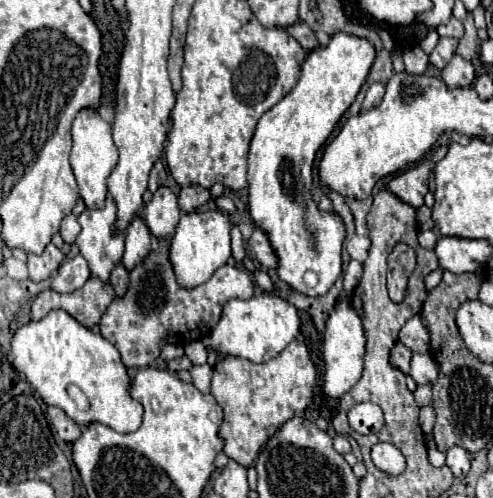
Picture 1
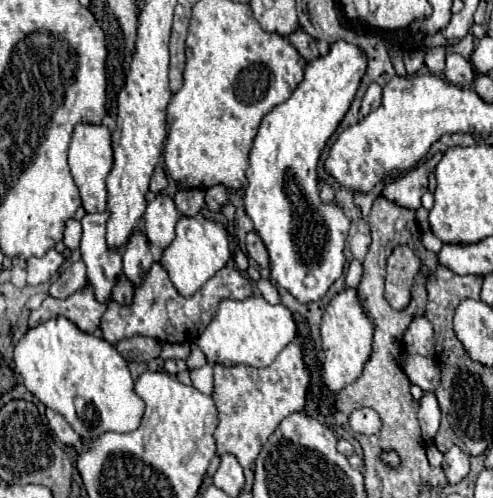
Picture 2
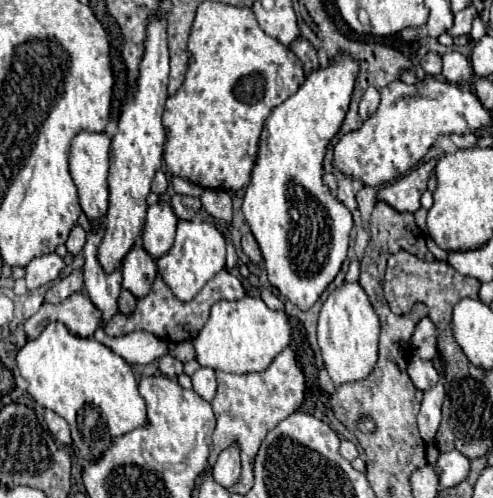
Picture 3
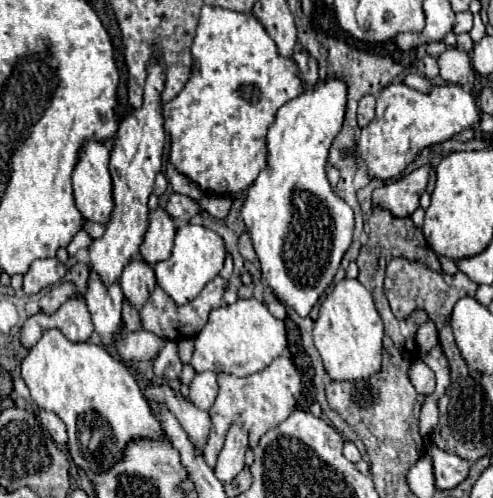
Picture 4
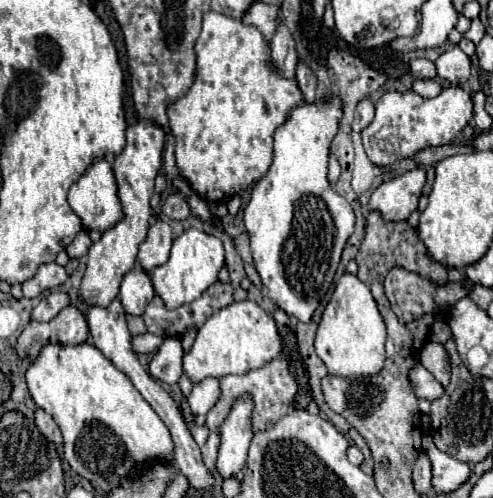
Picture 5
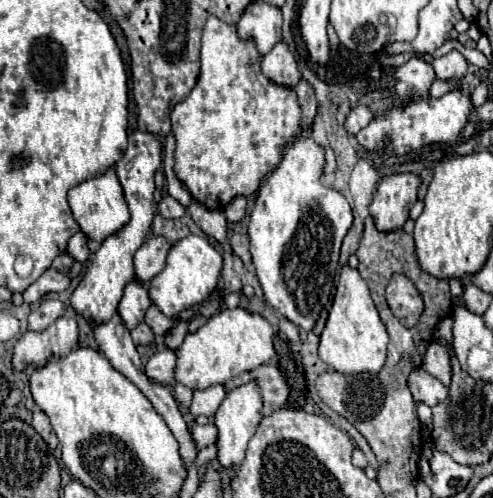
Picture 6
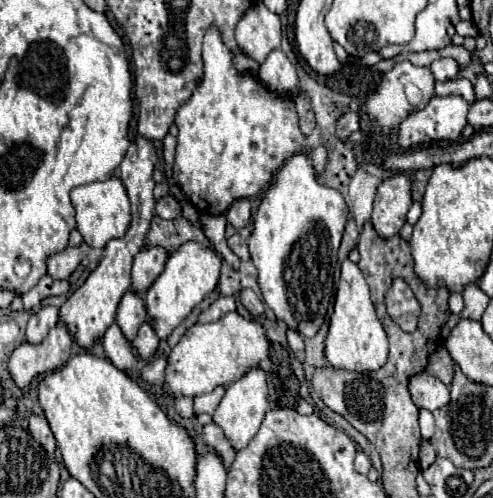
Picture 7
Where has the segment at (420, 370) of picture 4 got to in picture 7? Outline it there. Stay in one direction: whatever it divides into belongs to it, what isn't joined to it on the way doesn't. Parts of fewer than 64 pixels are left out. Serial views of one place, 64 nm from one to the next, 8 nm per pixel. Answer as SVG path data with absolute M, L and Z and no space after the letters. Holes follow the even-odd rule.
M420 372L410 380L410 396L418 408L426 408L430 412L446 406L450 402L450 390L438 378L428 372Z

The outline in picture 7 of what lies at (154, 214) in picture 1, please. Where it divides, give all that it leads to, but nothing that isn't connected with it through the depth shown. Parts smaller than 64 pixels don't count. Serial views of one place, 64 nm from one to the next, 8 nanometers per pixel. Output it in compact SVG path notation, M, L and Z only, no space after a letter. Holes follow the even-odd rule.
M150 248L150 250L140 250L134 258L132 264L132 292L144 294L152 282L162 274L164 264L166 264L166 250L164 248Z

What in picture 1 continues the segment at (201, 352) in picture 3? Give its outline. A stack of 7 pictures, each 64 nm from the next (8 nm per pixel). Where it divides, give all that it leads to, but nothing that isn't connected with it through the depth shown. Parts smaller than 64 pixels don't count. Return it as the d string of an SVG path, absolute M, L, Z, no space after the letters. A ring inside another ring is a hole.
M260 294L250 300L228 300L222 308L220 322L210 330L208 336L202 338L208 352L216 352L220 356L236 356L256 364L268 362L278 356L300 332L298 310L282 300L276 294Z

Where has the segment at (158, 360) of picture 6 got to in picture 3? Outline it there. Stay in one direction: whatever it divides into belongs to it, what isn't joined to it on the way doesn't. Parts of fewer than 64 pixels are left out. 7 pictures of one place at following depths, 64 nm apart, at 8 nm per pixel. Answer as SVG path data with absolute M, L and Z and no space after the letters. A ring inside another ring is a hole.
M166 352L166 354L160 358L158 370L160 370L166 378L176 378L178 374L182 374L182 362Z

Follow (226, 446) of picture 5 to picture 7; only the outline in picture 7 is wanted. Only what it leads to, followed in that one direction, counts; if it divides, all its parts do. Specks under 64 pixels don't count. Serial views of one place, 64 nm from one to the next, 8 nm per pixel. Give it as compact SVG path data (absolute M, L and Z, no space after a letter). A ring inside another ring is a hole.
M256 366L256 368L250 368L242 378L238 378L236 382L232 382L226 388L226 392L224 392L224 396L222 396L222 400L220 400L220 404L218 404L212 418L220 428L224 428L224 432L230 438L230 442L234 444L234 448L240 450L258 432L260 422L262 422L262 418L266 414L266 408L270 408L268 374L266 374L266 370Z

